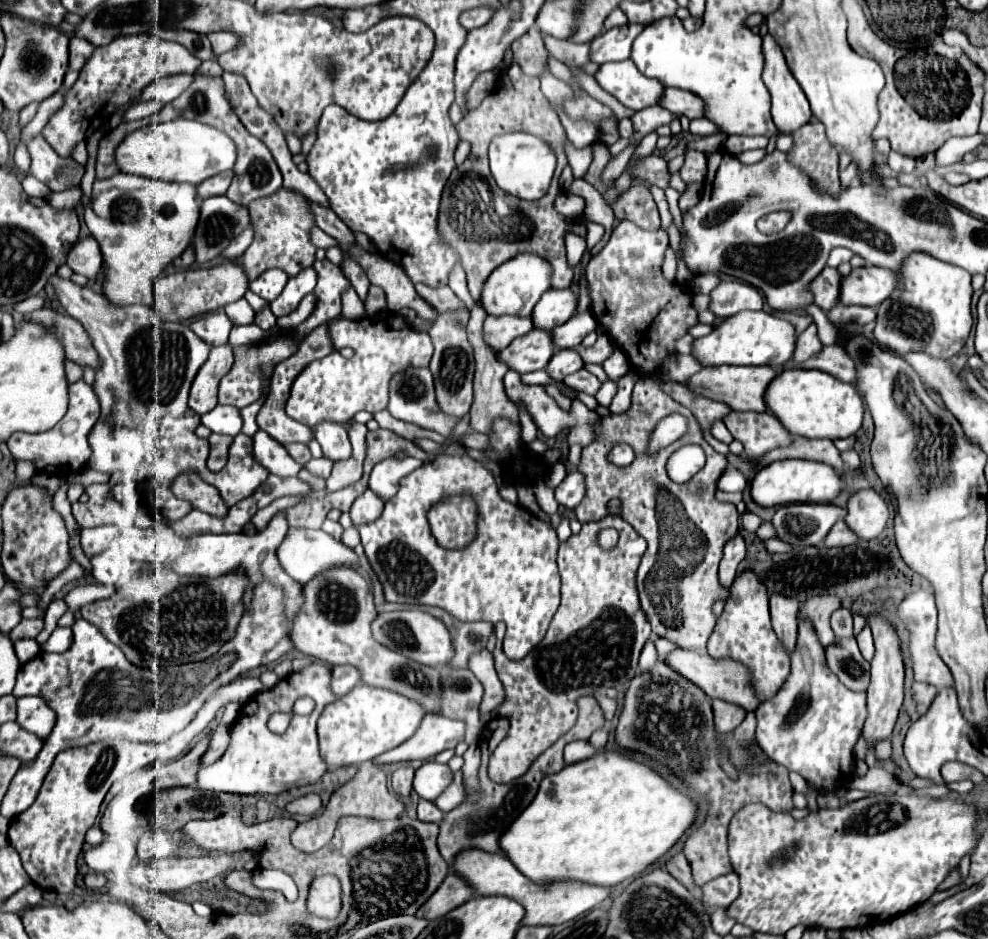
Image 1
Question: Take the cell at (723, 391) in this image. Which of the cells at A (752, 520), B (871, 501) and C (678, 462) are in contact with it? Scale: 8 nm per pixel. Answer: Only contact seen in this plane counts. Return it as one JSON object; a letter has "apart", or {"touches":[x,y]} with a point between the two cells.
{"A":"apart","B":"apart","C":"apart"}

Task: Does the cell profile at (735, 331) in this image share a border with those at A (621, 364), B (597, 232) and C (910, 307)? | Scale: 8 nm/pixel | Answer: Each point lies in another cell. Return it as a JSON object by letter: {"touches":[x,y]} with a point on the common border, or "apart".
{"A":"apart","B":"apart","C":"apart"}

